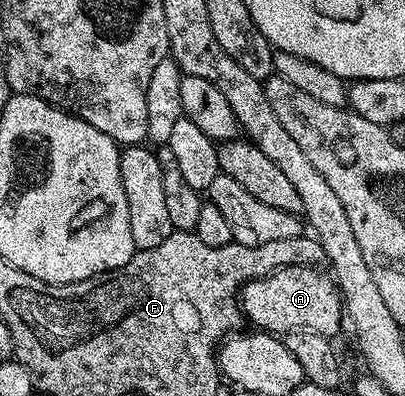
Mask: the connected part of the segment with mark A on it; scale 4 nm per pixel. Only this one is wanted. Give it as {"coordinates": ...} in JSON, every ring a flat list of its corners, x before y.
{"coordinates":[[292,266,278,268,260,280,250,280,240,293,243,317,255,329,271,334,305,330,322,336,337,337,338,327,344,324,342,294,333,279,317,267]]}

